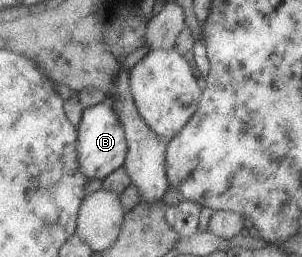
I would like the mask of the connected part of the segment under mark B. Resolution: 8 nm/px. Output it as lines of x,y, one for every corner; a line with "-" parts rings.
109,100
86,109
82,124
78,129
78,159
80,159
82,173
89,180
102,179
104,181
106,177
114,174
114,171
125,166
129,155
125,124
122,123
121,117
118,116

